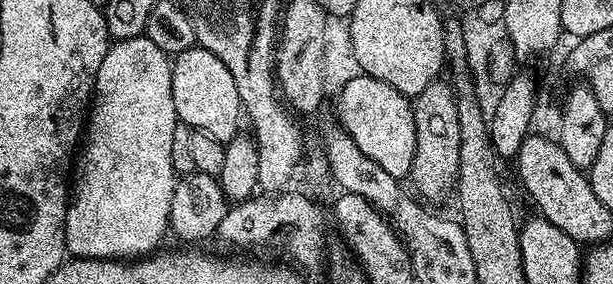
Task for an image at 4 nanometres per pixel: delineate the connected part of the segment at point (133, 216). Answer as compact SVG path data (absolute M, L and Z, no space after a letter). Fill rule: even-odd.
M144 35L116 40L110 46L107 57L103 57L91 110L87 115L87 126L83 131L83 142L75 159L75 186L65 213L65 249L70 256L133 261L156 252L161 238L170 230L169 214L175 182L171 137L178 121L175 97L171 97L172 68L170 56Z

